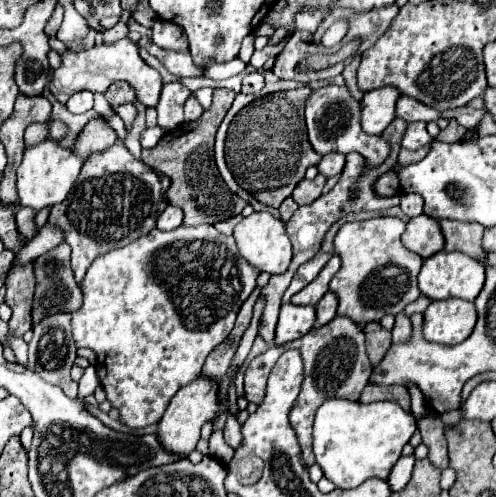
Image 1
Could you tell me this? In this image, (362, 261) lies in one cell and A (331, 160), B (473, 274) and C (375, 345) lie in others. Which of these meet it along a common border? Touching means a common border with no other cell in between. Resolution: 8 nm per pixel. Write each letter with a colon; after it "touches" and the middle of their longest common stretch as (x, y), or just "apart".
A: apart
B: touches (417, 276)
C: touches (370, 321)

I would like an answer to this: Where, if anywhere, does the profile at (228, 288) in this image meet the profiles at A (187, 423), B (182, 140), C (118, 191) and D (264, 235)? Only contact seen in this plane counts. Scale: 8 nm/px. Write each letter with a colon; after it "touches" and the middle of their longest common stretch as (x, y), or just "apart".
A: touches (174, 395)
B: touches (197, 224)
C: touches (114, 249)
D: touches (243, 256)

